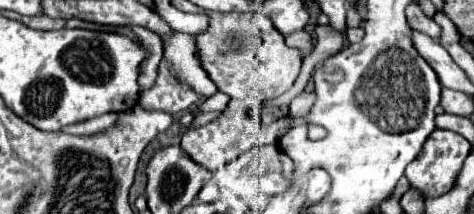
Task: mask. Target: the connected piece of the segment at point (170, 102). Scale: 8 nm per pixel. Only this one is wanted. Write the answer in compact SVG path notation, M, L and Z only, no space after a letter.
M161 61L159 65L159 77L157 83L147 89L145 93L141 93L139 105L145 107L147 111L167 111L167 113L179 113L183 109L189 109L193 103L197 103L201 97L191 91L185 85L179 85L171 71L169 71L169 63Z

